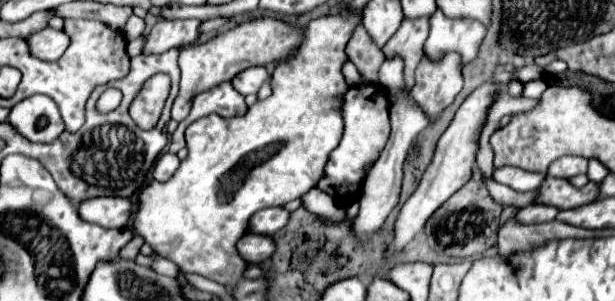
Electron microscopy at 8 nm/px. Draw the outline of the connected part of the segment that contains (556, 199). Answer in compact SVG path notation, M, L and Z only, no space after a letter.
M546 177L538 187L534 203L552 205L556 209L572 209L594 199L598 199L598 185L592 181L584 189L576 189L568 179Z

